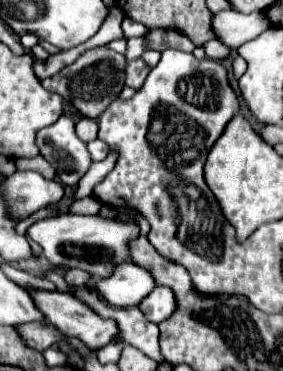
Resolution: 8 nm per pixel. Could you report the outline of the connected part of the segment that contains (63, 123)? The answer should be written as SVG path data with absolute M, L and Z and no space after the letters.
M61 115L53 125L37 131L39 153L55 167L63 185L77 187L79 179L91 165L85 143L75 133L75 121L69 115Z

